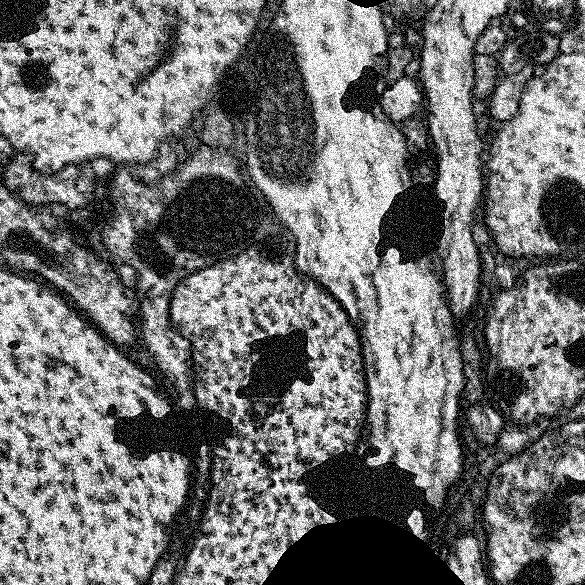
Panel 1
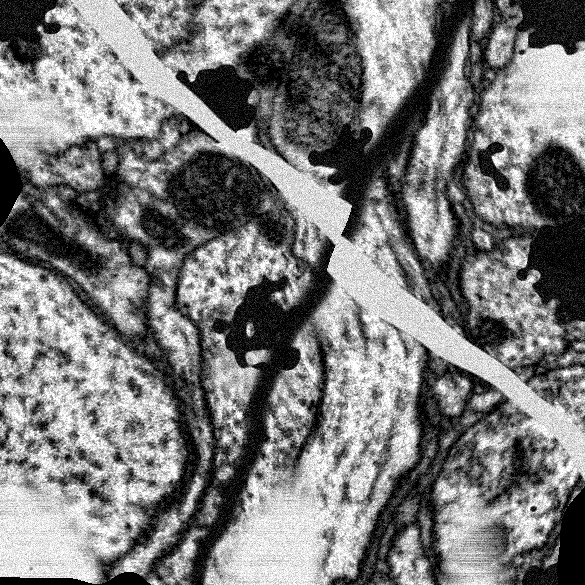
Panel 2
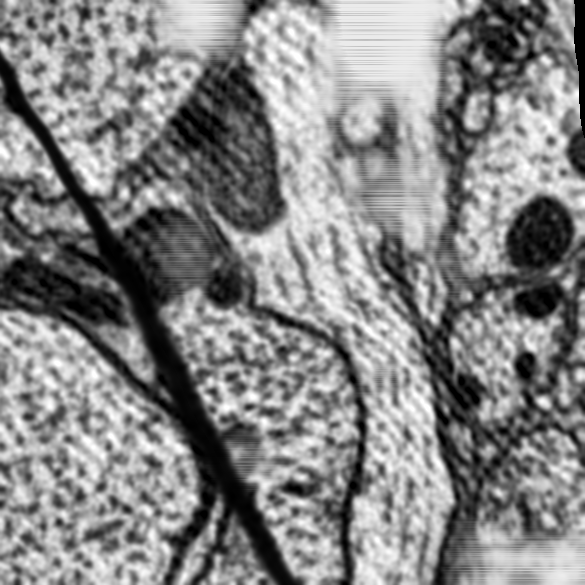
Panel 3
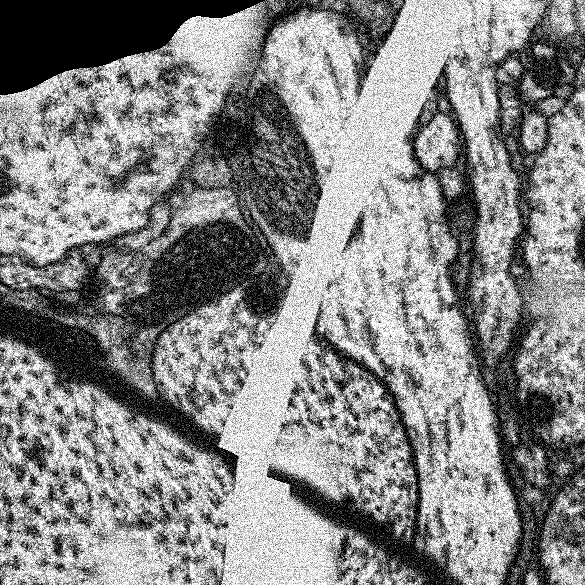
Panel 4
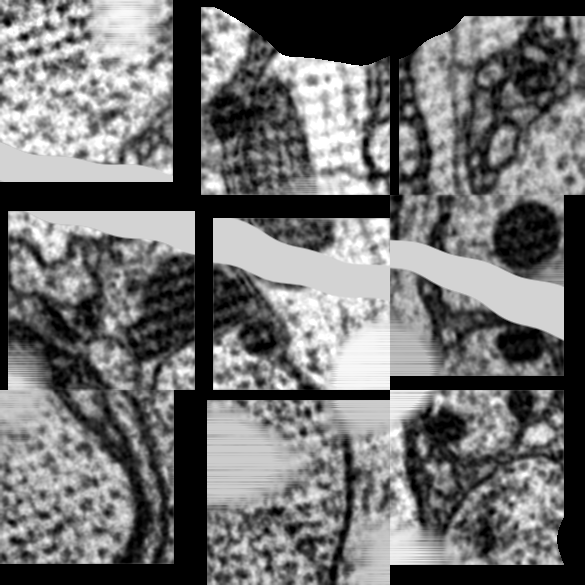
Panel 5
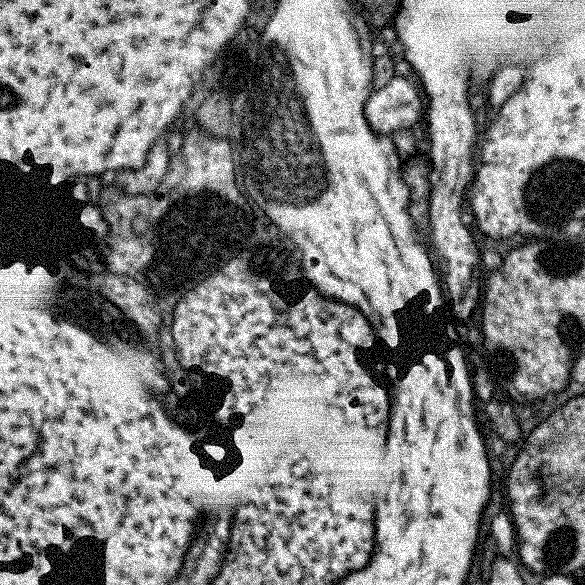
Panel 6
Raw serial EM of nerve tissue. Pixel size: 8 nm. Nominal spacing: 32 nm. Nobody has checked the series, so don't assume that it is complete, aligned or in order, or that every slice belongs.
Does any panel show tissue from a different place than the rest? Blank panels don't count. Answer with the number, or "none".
none

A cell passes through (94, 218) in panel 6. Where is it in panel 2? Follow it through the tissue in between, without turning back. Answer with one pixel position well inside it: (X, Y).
(79, 168)

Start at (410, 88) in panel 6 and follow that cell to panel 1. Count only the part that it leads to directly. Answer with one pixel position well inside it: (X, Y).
(402, 99)

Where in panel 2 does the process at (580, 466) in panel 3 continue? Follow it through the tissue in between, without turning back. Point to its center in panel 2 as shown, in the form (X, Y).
(531, 450)

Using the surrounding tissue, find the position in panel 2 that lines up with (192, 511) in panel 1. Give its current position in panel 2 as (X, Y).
(186, 499)

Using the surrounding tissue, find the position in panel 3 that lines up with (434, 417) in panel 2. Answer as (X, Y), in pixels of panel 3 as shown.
(454, 458)

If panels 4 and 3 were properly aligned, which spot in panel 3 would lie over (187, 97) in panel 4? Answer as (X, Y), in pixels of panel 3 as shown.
(162, 77)

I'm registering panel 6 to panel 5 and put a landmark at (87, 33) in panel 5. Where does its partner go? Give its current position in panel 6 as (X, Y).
(114, 17)

